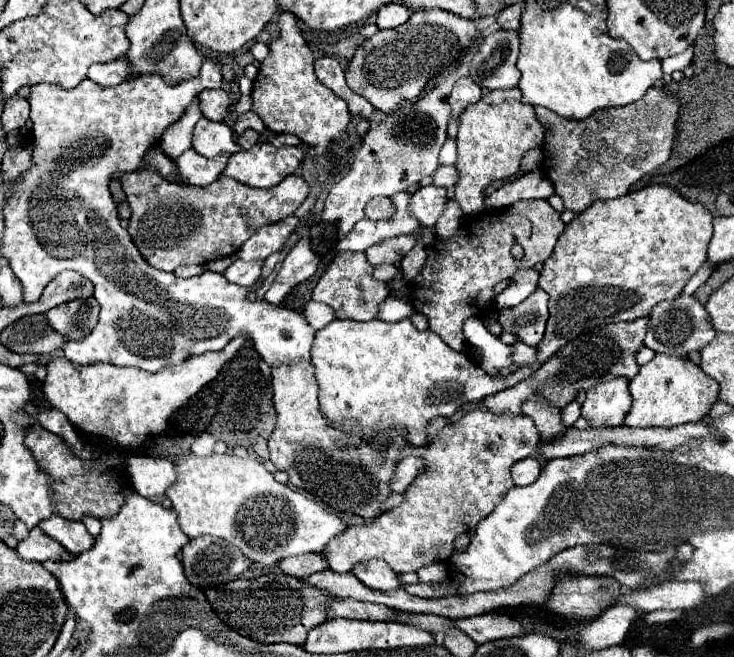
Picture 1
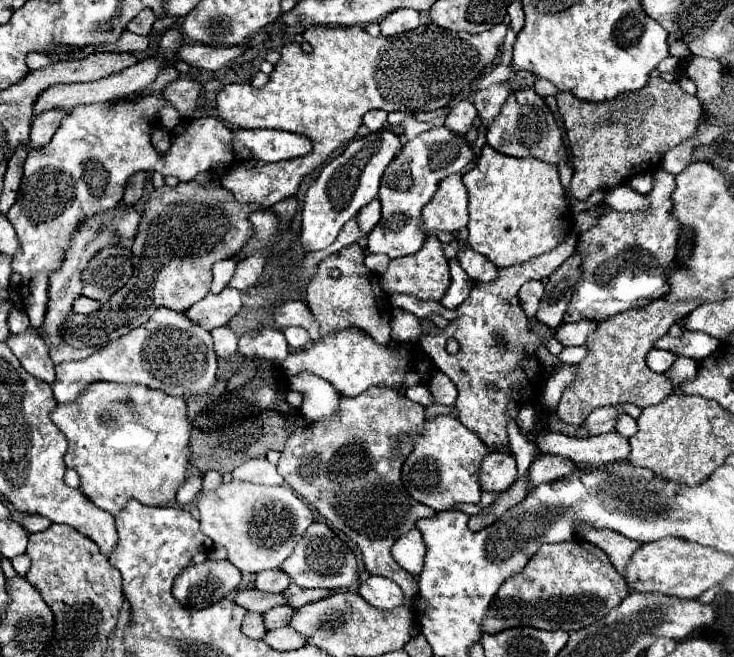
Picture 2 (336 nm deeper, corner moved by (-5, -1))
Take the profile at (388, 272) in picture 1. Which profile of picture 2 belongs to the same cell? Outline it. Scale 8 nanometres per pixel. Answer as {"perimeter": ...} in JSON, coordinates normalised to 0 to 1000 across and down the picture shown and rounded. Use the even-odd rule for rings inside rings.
{"perimeter":[[[586,361],[583,367],[578,367],[575,379],[561,388],[534,394],[529,403],[529,412],[520,419],[520,440],[526,446],[550,446],[575,458],[583,458],[583,455],[599,458],[610,437],[613,437],[610,394],[602,385],[602,370],[597,367],[597,361]]]}

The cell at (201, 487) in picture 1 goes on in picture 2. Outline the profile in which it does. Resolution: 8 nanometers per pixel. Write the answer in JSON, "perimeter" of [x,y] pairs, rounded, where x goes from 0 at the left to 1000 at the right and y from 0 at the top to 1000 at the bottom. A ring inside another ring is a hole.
{"perimeter":[[[338,732],[302,735],[294,747],[275,747],[270,756],[272,805],[294,830],[308,833],[311,851],[335,872],[379,866],[401,839],[403,823],[428,796],[425,778],[390,738],[360,741]]]}

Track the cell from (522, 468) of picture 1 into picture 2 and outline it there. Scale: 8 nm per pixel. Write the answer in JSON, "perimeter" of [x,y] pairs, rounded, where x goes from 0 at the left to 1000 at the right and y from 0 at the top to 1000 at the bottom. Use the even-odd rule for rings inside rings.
{"perimeter":[[[670,686],[654,711],[657,747],[689,747],[703,732],[703,699],[698,689]]]}

